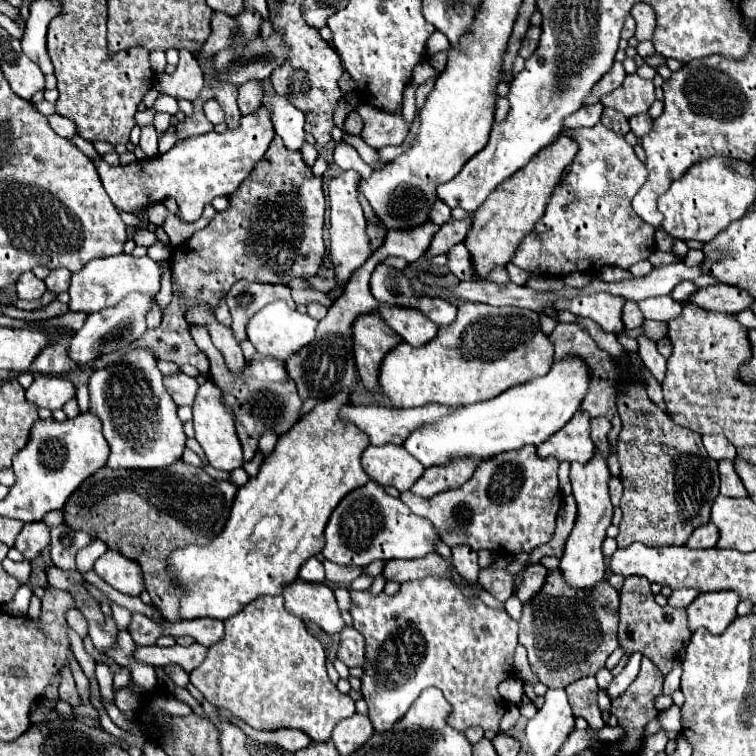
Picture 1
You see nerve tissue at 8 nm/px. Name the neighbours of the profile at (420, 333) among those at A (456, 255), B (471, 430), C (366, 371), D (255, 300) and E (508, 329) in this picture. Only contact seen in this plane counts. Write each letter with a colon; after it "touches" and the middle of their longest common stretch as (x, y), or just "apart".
A: apart
B: apart
C: touches (389, 326)
D: apart
E: touches (424, 343)

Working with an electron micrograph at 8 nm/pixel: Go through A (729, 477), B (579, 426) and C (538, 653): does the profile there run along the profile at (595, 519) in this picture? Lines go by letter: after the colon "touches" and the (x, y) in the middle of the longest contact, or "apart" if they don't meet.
A: apart
B: touches (585, 462)
C: touches (576, 587)

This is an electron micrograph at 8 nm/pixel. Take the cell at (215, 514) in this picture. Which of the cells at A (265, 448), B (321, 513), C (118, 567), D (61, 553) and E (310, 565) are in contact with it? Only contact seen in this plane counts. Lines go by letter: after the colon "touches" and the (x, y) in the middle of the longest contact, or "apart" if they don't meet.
A: apart
B: touches (197, 545)
C: touches (132, 560)
D: touches (78, 530)
E: apart

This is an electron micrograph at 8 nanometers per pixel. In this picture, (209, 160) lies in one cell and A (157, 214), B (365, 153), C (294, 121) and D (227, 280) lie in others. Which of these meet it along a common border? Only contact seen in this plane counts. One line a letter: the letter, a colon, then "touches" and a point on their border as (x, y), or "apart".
A: touches (153, 203)
B: apart
C: touches (270, 115)
D: touches (253, 166)

